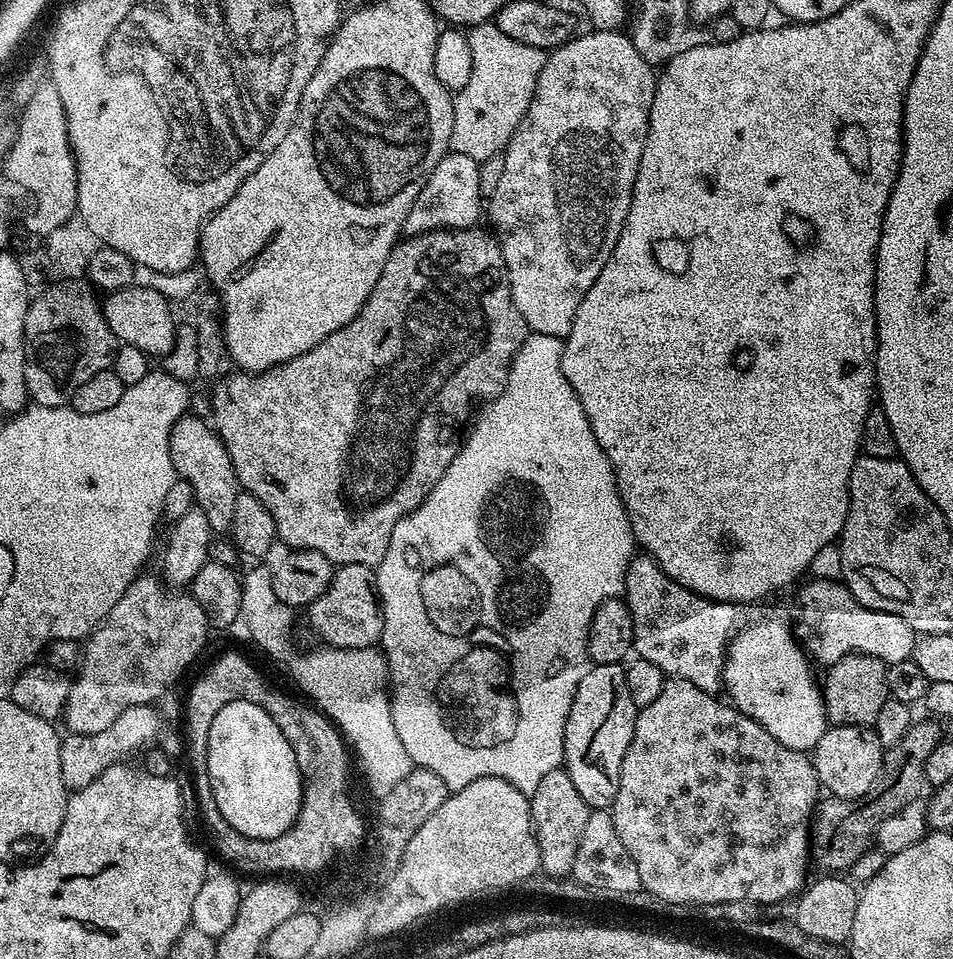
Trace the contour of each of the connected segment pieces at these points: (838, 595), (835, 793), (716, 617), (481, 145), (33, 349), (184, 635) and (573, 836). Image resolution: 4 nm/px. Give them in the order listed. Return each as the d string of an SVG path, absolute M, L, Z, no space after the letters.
M815 578L809 581L796 596L795 627L804 651L817 665L833 664L851 652L870 654L886 665L913 659L918 633L910 626L910 622L906 622L906 618L898 618L898 614L882 610L864 608L842 582Z
M838 724L829 726L824 731L822 738L818 738L818 746L812 749L810 755L821 789L829 797L837 800L857 800L866 795L880 779L885 751L886 746L880 740L875 727Z
M647 554L633 559L624 579L622 599L632 619L632 646L635 655L654 662L665 677L694 682L698 690L713 694L722 688L724 654L738 631L737 605L708 600L674 582Z
M495 22L471 25L466 32L470 54L473 56L473 69L470 80L464 89L454 96L454 130L452 131L451 151L466 154L466 158L482 161L491 156L498 156L508 147L510 138L516 127L522 122L526 110L532 101L532 95L538 82L538 74L542 74L546 56L532 56L534 46L526 46L522 42L514 42L510 34L502 34Z
M65 279L62 283L48 288L40 297L28 305L24 319L24 385L31 403L41 408L63 408L71 401L72 395L94 374L107 372L112 367L118 341L104 317L101 301L96 301L97 289L87 279Z
M147 574L137 576L126 594L114 602L114 610L110 610L108 617L87 637L62 717L63 723L68 723L69 733L77 736L99 734L101 730L106 730L106 726L110 726L110 722L114 722L114 718L118 718L118 714L122 714L122 710L156 702L203 650L210 625L202 606L198 606L192 595L180 590L169 590L157 577L156 580Z
M563 767L550 770L550 774L538 782L538 790L530 794L530 803L532 828L536 832L540 855L540 872L548 878L567 877L578 854L578 842L582 842L582 830L586 830L590 811L588 803L580 797L574 782L570 782L570 774Z

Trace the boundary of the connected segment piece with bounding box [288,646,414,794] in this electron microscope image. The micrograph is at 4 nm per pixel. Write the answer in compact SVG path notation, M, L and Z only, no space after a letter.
M319 647L294 657L288 668L297 686L316 703L313 705L339 728L347 747L354 753L355 763L356 760L360 763L369 790L375 794L389 792L412 772L414 765L398 738L398 730L394 730L392 705L386 691L388 661L383 651L375 647Z

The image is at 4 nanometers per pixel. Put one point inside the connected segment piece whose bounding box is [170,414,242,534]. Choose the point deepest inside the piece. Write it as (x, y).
(200, 458)

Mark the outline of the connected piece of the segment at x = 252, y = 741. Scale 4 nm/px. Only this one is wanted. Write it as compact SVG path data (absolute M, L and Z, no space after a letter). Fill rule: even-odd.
M252 702L232 704L232 708L221 708L210 722L208 735L208 763L206 779L212 787L212 801L222 817L246 838L273 840L284 834L290 822L300 813L304 797L303 782L299 772L296 748L278 722Z

